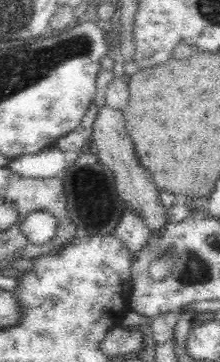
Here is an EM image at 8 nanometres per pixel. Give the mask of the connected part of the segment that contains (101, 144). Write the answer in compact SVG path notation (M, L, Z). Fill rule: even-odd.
M105 104L95 116L92 137L92 143L97 148L99 160L109 167L109 170L113 171L119 197L121 197L124 203L127 203L129 209L141 213L146 225L152 232L161 232L167 226L166 210L159 205L160 193L157 187L155 187L153 177L151 177L149 171L139 166L139 160L137 160L137 155L135 155L135 150L133 150L133 142L131 142L131 138L125 131L122 111L113 109Z

